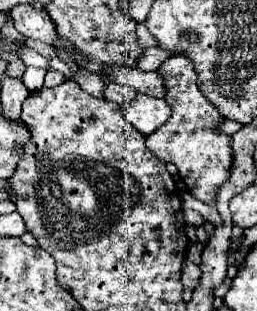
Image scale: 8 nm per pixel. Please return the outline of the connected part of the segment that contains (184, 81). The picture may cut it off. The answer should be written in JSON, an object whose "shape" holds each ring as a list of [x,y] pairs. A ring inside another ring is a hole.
{"shape":[[[180,55],[170,57],[168,61],[162,63],[158,71],[162,73],[162,79],[166,81],[166,87],[168,87],[166,103],[172,109],[172,117],[162,129],[158,129],[158,133],[152,133],[150,137],[146,137],[146,147],[160,161],[174,163],[178,167],[178,173],[184,179],[192,197],[208,205],[214,205],[218,185],[222,185],[222,181],[230,177],[230,137],[216,135],[214,131],[214,127],[222,121],[222,115],[200,93],[196,85],[198,75],[190,59]]]}

